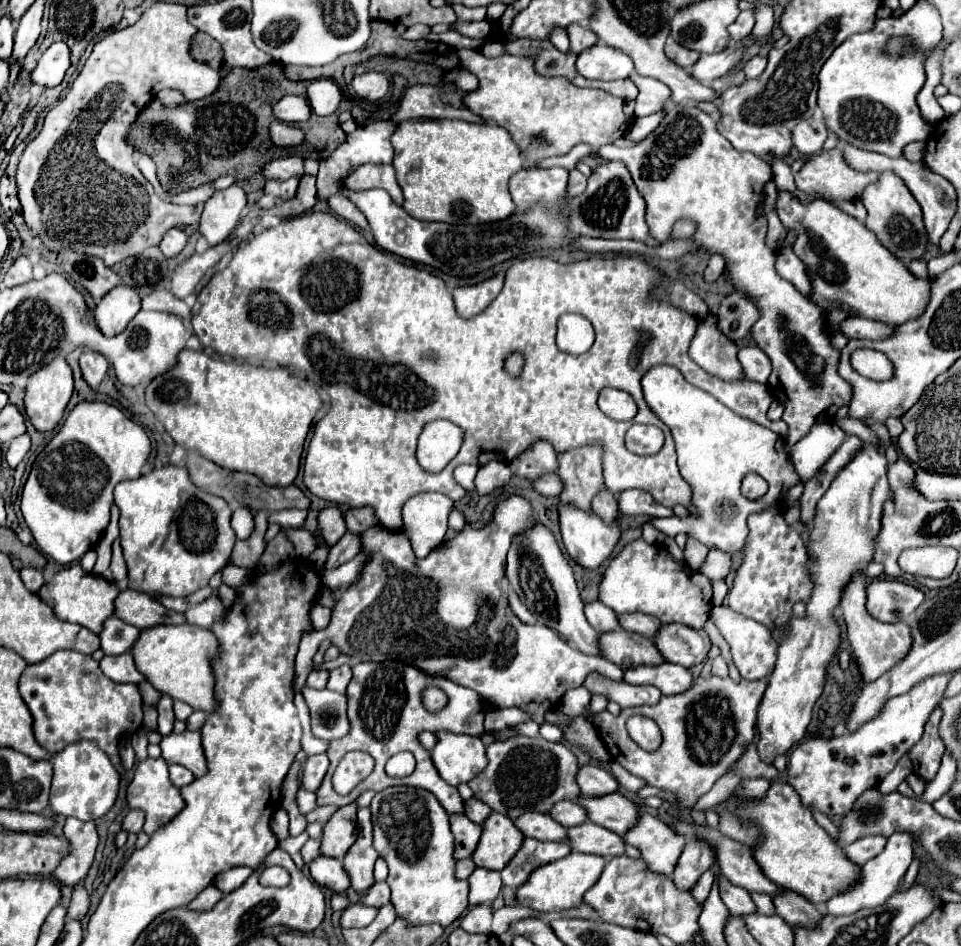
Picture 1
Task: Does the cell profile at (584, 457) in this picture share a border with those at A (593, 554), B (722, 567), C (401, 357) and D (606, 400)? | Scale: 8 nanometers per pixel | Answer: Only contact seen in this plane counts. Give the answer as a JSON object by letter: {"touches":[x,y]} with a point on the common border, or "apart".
{"A":{"touches":[576,507]},"B":"apart","C":{"touches":[602,457]},"D":"apart"}

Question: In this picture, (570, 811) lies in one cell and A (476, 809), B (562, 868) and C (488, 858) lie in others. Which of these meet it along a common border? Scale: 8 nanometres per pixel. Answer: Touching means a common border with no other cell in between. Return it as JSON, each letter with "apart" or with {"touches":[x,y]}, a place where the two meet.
{"A":"apart","B":"apart","C":"apart"}

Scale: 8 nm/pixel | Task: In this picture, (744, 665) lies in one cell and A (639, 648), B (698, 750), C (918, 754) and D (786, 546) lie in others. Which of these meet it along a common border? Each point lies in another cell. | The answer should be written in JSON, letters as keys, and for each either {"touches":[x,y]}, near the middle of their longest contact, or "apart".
{"A":"apart","B":{"touches":[754,679]},"C":"apart","D":{"touches":[748,617]}}

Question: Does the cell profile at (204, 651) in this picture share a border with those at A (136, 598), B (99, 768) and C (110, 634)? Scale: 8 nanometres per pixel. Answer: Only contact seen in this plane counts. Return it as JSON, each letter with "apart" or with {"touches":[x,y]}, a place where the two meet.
{"A":{"touches":[163,624]},"B":"apart","C":{"touches":[135,640]}}

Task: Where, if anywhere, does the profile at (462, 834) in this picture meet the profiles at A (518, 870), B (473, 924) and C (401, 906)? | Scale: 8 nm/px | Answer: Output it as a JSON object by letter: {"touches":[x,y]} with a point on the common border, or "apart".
{"A":"apart","B":"apart","C":{"touches":[453,837]}}

